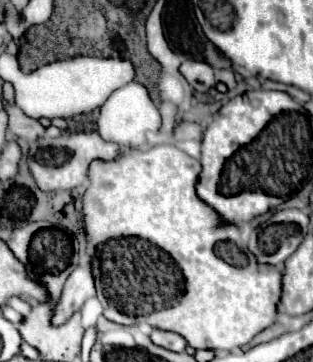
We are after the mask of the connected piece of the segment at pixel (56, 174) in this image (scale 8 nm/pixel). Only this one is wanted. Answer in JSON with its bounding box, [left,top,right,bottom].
[24,125,120,191]

